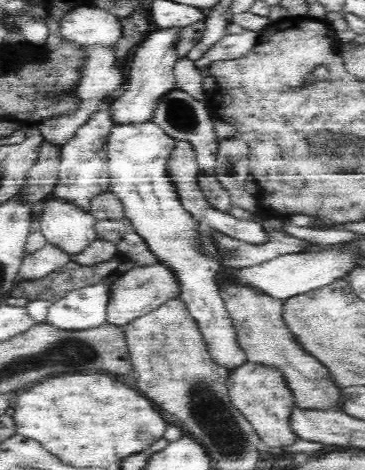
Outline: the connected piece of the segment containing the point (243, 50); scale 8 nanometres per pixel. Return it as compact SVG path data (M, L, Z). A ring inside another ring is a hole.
M249 31L240 34L229 34L219 43L213 46L213 49L204 55L199 61L194 61L198 68L208 67L209 63L219 60L239 59L248 54L258 42L258 32Z

